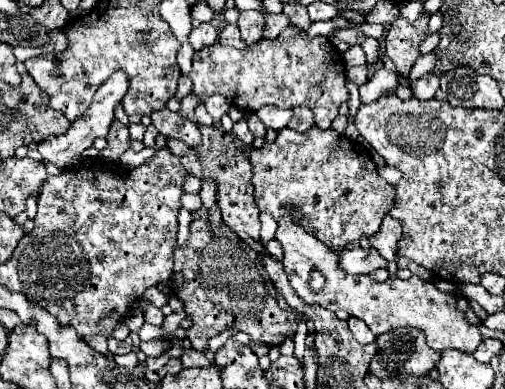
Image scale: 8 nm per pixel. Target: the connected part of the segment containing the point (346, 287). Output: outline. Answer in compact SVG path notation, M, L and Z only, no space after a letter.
M287 204L287 214L277 220L279 228L275 232L275 240L283 246L283 266L289 278L289 284L297 292L301 300L307 304L319 304L327 310L343 310L349 316L363 320L369 330L379 336L387 330L399 326L411 326L425 332L429 340L433 340L433 350L443 352L449 348L463 350L465 354L473 354L477 344L481 342L481 334L477 326L467 326L465 314L455 306L455 296L441 292L433 282L421 280L419 276L411 276L407 280L389 278L385 282L375 282L367 274L347 274L339 270L339 258L335 258L335 250L319 242L319 238L307 232L299 224L299 216L295 216L293 206Z

